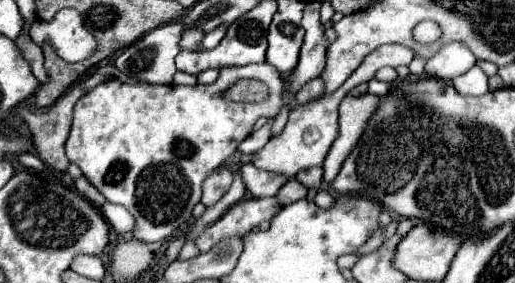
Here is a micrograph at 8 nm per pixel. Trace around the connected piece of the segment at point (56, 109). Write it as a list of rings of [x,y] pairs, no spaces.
[[[85,83],[73,85],[65,91],[55,105],[47,113],[29,115],[25,121],[31,131],[33,149],[37,157],[55,171],[65,171],[69,167],[69,159],[65,155],[65,139],[69,135],[71,119],[73,119],[73,105],[85,93]]]

